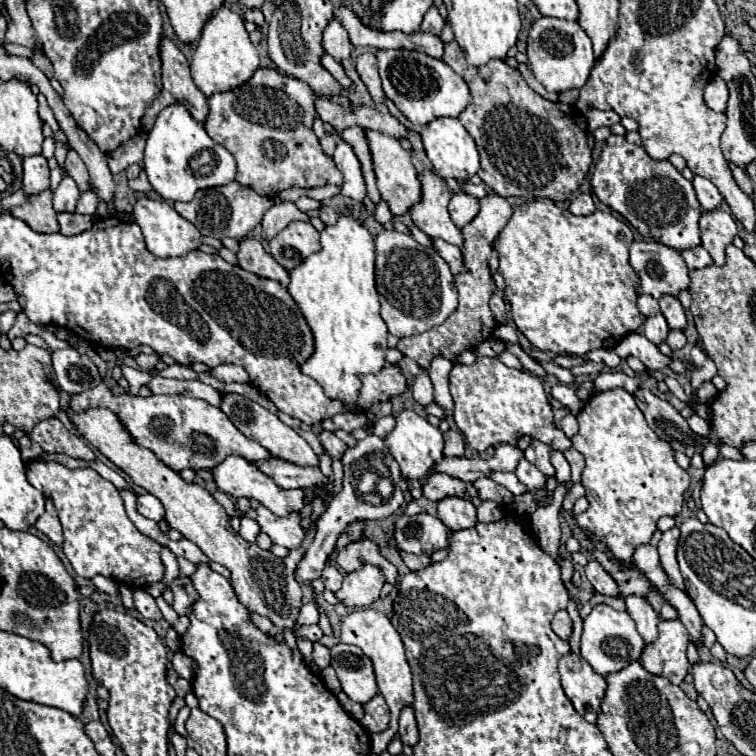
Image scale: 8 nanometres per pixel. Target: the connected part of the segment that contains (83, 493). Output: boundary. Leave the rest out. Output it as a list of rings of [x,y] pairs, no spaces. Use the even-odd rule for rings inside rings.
[[[32,461],[26,467],[26,477],[36,489],[52,497],[62,523],[62,549],[80,577],[104,575],[138,589],[162,579],[160,545],[134,527],[124,511],[120,491],[94,469],[68,469],[52,461]]]

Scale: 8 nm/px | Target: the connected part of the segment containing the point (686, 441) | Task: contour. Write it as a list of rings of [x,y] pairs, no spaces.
[[[638,389],[634,397],[638,409],[646,417],[646,423],[674,451],[682,451],[688,457],[692,457],[694,453],[702,453],[706,445],[704,437],[690,431],[686,419],[666,399],[656,397],[650,389]]]

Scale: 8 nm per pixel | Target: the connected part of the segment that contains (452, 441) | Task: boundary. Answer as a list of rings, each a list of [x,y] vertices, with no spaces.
[[[456,427],[444,433],[444,455],[446,457],[462,457],[464,455],[464,439]]]

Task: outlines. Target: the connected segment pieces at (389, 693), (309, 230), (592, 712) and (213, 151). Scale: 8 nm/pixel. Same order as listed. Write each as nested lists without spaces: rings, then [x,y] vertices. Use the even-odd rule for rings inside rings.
[[[356,609],[352,611],[348,617],[342,619],[342,633],[340,633],[340,641],[342,643],[354,643],[360,647],[368,657],[374,657],[374,671],[378,673],[378,689],[380,695],[384,697],[388,709],[390,709],[390,727],[386,731],[382,731],[378,737],[372,737],[372,751],[376,755],[380,755],[388,743],[392,741],[392,737],[398,731],[398,715],[404,707],[412,705],[414,695],[412,695],[412,675],[410,675],[410,667],[404,655],[404,643],[398,635],[398,631],[392,627],[390,619],[380,615],[380,611],[374,609]]]
[[[292,221],[270,241],[272,257],[286,271],[298,267],[308,255],[316,251],[320,251],[320,233],[312,227],[312,223],[304,221]]]
[[[568,653],[560,659],[560,677],[566,697],[572,701],[574,709],[588,721],[596,723],[600,705],[606,693],[606,679],[594,675],[586,659],[578,653]]]
[[[182,105],[166,107],[148,133],[144,149],[144,171],[152,189],[168,201],[190,201],[198,189],[220,187],[234,181],[234,157],[206,133]]]

